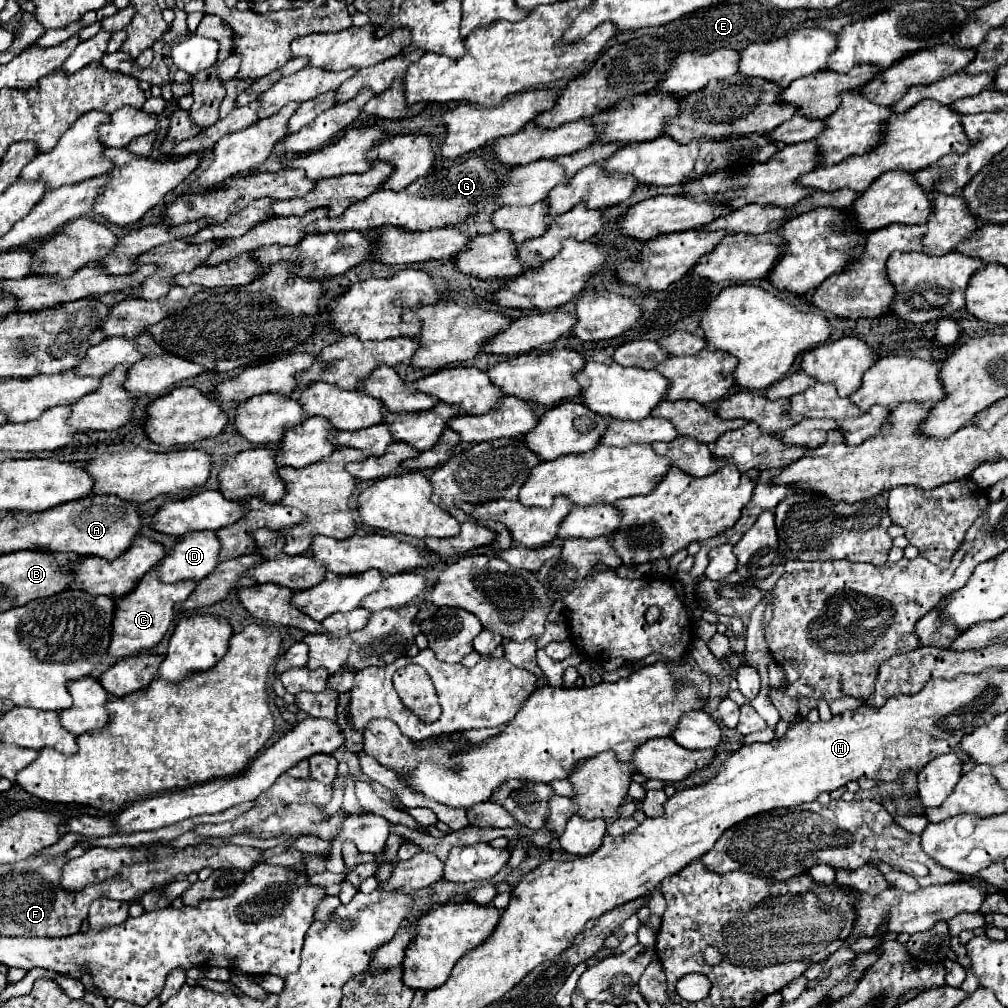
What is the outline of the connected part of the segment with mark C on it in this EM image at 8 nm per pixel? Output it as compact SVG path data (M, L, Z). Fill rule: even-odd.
M151 570L143 576L143 580L131 590L131 594L123 598L115 598L115 620L111 622L111 646L107 648L107 654L113 658L125 658L135 656L139 652L145 652L159 644L159 640L169 630L169 624L175 616L175 604L185 602L187 596L193 592L195 582L183 580L177 584L165 584L157 578L157 572Z

